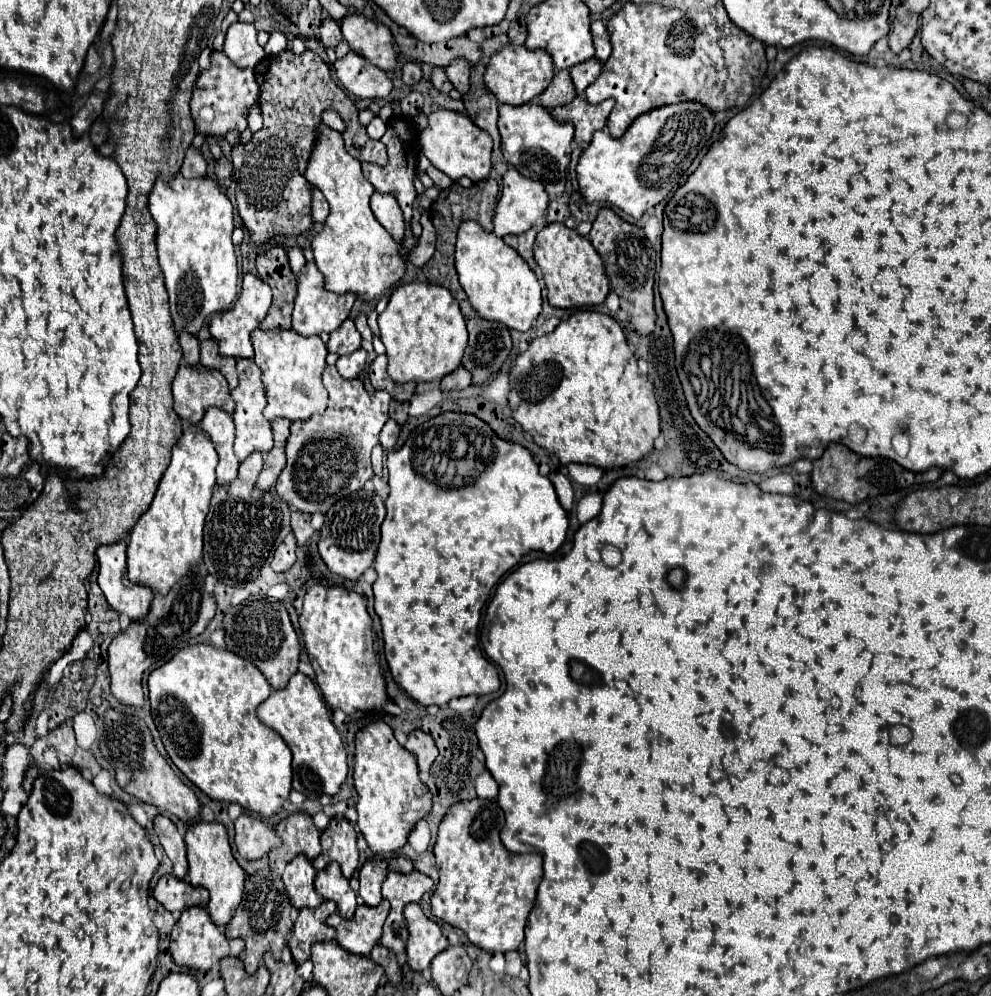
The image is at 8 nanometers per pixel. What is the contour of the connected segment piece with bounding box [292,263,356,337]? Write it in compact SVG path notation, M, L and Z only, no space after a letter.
M306 263L306 267L298 275L298 295L296 295L296 303L294 303L294 311L292 311L292 329L304 337L320 335L324 331L332 333L350 315L354 301L356 301L356 297L352 297L350 293L336 295L336 293L326 291L324 277L318 271L318 267L314 263Z

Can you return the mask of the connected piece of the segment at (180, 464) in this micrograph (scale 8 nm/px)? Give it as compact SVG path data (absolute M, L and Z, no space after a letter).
M186 425L182 439L172 447L172 461L160 479L150 509L130 531L126 563L128 579L132 583L146 585L156 593L166 595L176 581L190 575L192 569L202 563L202 531L216 485L216 465L218 453L200 425Z

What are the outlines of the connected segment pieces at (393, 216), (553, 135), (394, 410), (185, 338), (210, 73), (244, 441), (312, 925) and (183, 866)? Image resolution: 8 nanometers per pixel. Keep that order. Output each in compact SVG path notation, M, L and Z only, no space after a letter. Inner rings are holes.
M374 193L370 199L370 207L372 207L378 223L390 233L390 237L394 241L402 241L406 223L404 223L404 215L402 215L398 201L392 195Z
M536 101L524 103L524 105L500 105L500 119L498 129L502 135L502 155L508 165L512 165L518 173L522 173L528 179L536 179L544 185L548 197L560 197L566 187L566 171L570 165L570 153L572 153L572 137L574 129L572 125L560 125L552 119L550 111L538 105ZM510 137L520 137L520 147L508 147Z
M390 401L390 417L392 417L398 425L404 425L406 419L408 419L408 403Z
M180 333L178 335L182 351L184 351L184 361L188 365L196 365L200 363L200 347L198 347L198 339L192 337L190 333Z
M212 51L210 55L210 69L200 71L198 81L194 85L194 97L190 101L192 119L196 125L196 131L204 137L216 137L222 139L228 131L240 131L244 133L248 129L248 109L258 103L258 83L254 79L254 69L236 69L232 61L222 51ZM204 107L212 109L212 117L202 115L200 111Z
M240 359L236 363L236 371L238 371L238 387L230 393L234 403L236 403L236 411L234 411L234 425L236 425L236 441L234 441L234 453L240 461L244 461L248 455L260 451L260 453L268 453L272 449L272 431L270 431L270 423L264 421L262 409L266 407L266 393L264 387L260 385L260 369L258 365L254 365L254 359Z
M324 901L320 907L316 909L302 909L294 929L292 929L292 937L288 941L288 947L296 959L296 963L304 963L306 959L310 959L310 947L316 941L326 941L330 935L330 927L326 925L328 915L332 915L336 911L336 903L332 901Z
M158 815L154 819L154 829L156 829L158 837L160 837L160 843L162 843L164 851L166 851L166 855L174 863L174 875L178 879L184 879L188 875L186 841L184 841L184 837L178 833L176 825L166 815Z

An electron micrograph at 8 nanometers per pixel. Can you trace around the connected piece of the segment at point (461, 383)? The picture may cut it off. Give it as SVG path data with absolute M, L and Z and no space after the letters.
M458 367L456 371L448 373L442 383L440 383L440 389L444 393L450 393L450 391L460 391L460 389L466 389L470 385L470 373L464 369L464 367Z

